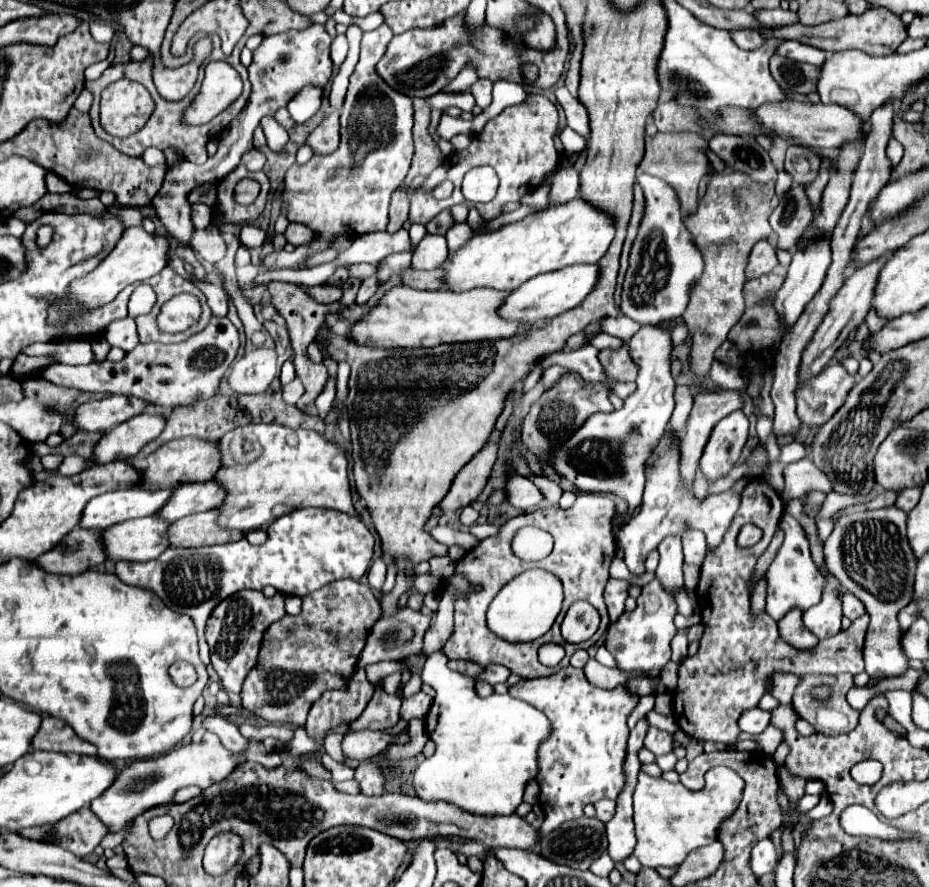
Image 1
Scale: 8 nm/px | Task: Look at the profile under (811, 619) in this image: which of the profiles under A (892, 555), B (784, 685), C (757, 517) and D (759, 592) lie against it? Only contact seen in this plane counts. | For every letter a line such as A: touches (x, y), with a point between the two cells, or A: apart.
A: touches (835, 578)
B: apart
C: touches (830, 636)
D: apart

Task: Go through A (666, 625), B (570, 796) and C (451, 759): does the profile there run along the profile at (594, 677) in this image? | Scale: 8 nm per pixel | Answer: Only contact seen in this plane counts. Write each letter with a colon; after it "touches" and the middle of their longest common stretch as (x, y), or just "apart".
A: touches (634, 671)
B: touches (599, 686)
C: apart

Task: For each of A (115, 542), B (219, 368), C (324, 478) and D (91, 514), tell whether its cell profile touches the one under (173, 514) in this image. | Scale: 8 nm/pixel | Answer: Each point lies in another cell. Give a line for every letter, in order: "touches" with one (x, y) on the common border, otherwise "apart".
A: touches (162, 518)
B: apart
C: touches (223, 492)
D: touches (166, 502)

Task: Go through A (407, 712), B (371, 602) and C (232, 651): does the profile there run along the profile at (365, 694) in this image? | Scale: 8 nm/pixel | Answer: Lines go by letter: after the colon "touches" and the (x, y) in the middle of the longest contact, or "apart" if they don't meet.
A: apart
B: touches (327, 691)
C: apart

